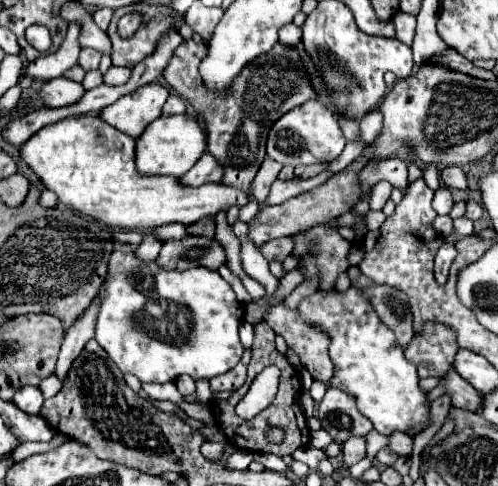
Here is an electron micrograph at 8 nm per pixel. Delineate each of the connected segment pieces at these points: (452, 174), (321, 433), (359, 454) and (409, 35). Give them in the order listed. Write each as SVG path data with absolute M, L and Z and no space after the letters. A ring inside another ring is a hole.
M450 166L450 168L442 170L442 182L444 182L448 188L458 188L458 190L468 188L468 186L466 186L466 176L464 176L462 168L456 168L456 166Z
M324 428L318 431L311 431L310 433L310 444L322 451L325 451L327 446L332 443L332 437L324 430Z
M348 438L342 450L342 458L344 464L350 468L352 464L356 464L358 460L362 460L366 456L366 438Z
M398 12L398 14L392 18L392 22L396 24L398 40L404 42L406 46L412 46L414 32L416 32L416 16L406 14L406 12Z

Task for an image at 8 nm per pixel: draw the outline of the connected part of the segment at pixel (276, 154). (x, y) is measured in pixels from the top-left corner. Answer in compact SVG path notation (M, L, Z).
M318 100L304 102L302 106L286 112L270 130L266 152L272 160L280 164L298 166L298 164L322 164L336 160L346 146L346 138L338 126L338 116L322 106Z

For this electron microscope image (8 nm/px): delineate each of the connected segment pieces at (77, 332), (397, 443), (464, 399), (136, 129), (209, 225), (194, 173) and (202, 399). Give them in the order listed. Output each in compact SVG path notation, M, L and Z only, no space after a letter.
M96 296L94 302L72 322L70 330L66 332L64 344L60 348L58 364L56 364L58 378L62 378L62 380L66 378L74 358L82 352L86 342L94 338L94 326L96 326L96 318L98 318L98 308L100 308L100 298Z
M404 432L392 434L390 436L390 450L394 450L398 456L410 458L410 454L412 454L412 438L408 434L404 434Z
M454 368L444 376L444 380L446 380L446 394L452 398L452 404L456 408L468 412L478 412L482 408L482 394L478 394L474 386L470 386L460 374L456 374Z
M152 82L106 106L100 116L116 130L138 138L144 128L162 114L162 106L168 94L170 92L166 86Z
M196 222L194 226L188 226L188 228L186 228L186 234L190 234L190 236L214 238L214 222Z
M204 154L192 168L186 176L182 176L182 184L186 186L200 186L202 182L220 182L222 180L222 166L220 162L212 156L212 154Z
M196 382L196 402L208 406L212 402L212 392L208 392L208 382Z

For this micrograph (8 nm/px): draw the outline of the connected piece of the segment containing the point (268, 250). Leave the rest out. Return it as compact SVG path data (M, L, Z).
M276 238L276 240L270 240L266 244L260 246L262 254L266 260L284 260L286 256L292 254L294 250L294 240L292 238Z

